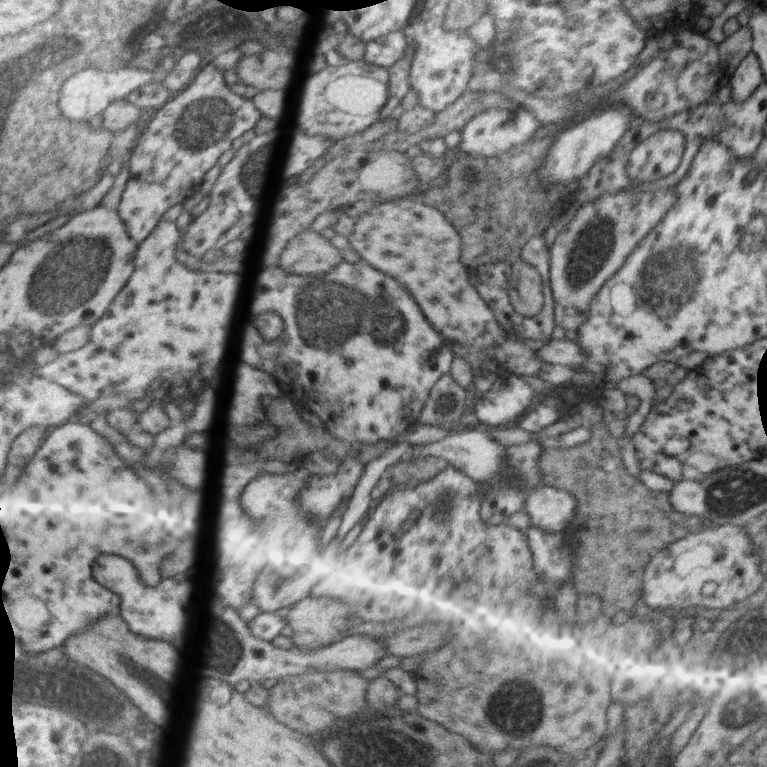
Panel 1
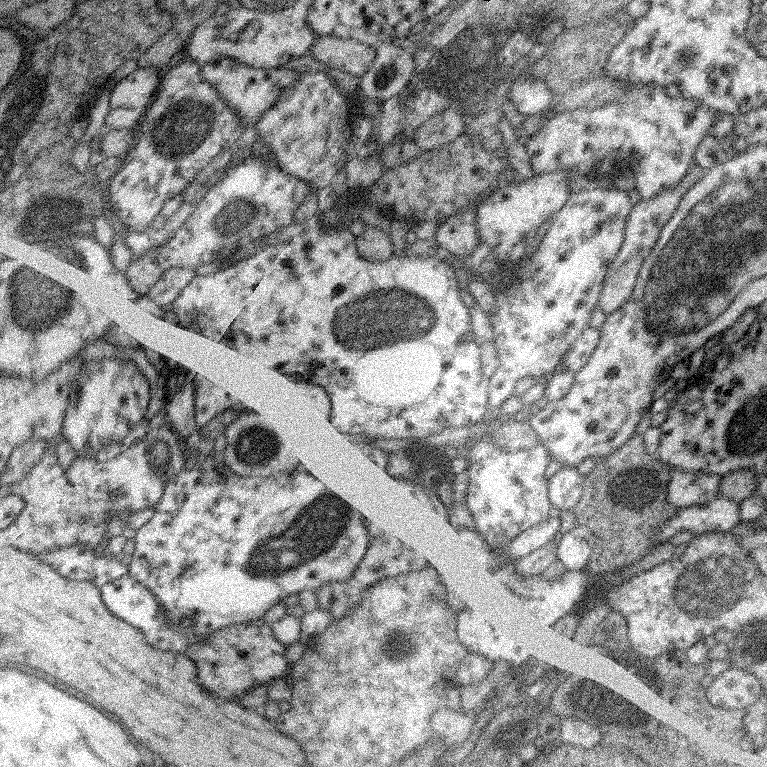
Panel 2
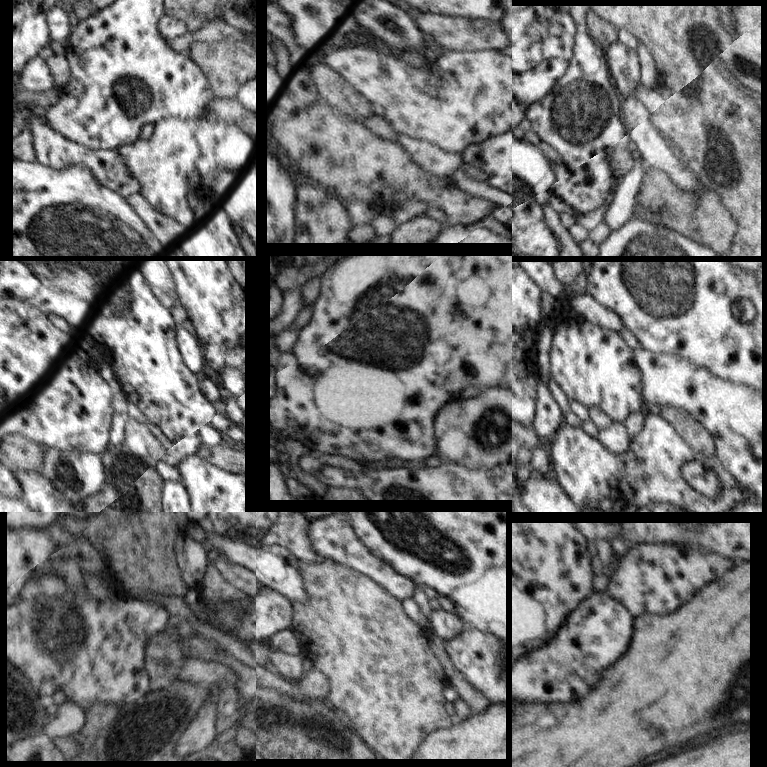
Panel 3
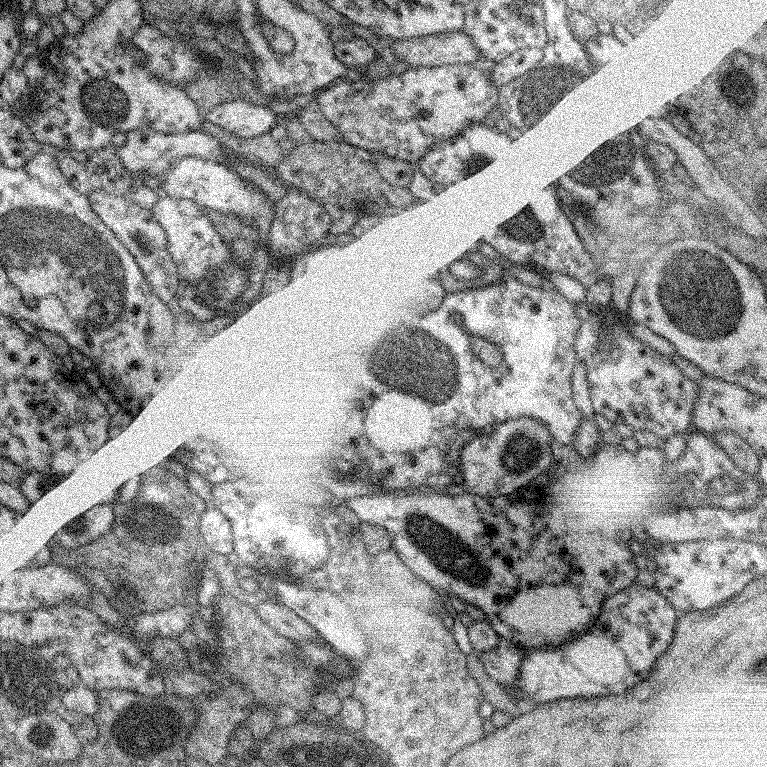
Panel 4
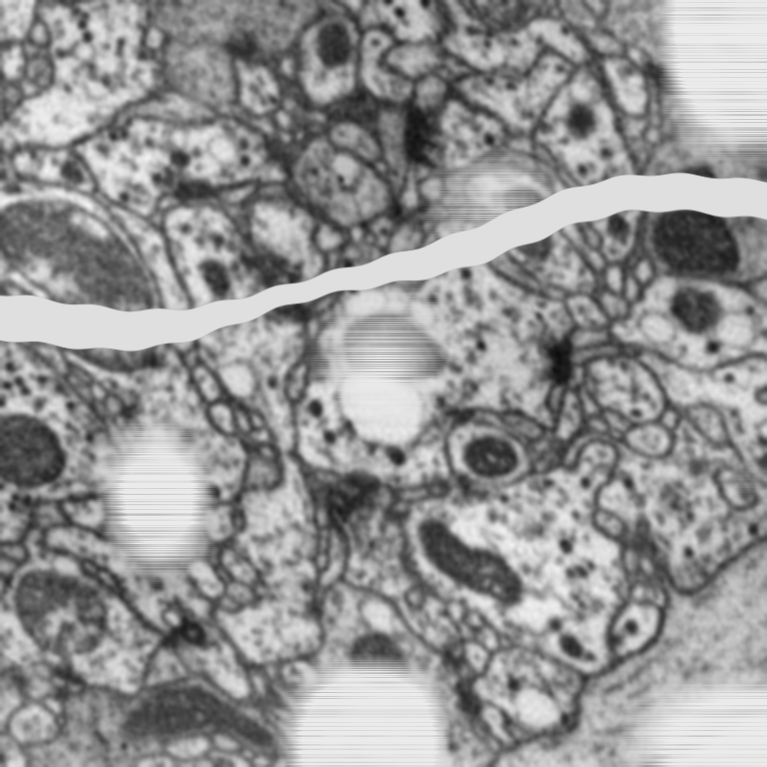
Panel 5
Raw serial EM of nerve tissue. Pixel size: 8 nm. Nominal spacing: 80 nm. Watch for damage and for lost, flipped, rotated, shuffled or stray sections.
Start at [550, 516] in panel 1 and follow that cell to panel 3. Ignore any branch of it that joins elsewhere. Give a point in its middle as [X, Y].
[175, 505]

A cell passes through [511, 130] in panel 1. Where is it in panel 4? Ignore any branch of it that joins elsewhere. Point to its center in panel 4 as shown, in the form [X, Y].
[244, 121]

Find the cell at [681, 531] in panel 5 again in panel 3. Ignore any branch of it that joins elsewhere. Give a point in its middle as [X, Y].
[582, 469]

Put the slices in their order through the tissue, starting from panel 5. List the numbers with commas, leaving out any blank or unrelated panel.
5, 2, 3, 4, 1

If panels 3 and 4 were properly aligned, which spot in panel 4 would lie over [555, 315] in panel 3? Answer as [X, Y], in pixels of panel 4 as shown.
[597, 340]

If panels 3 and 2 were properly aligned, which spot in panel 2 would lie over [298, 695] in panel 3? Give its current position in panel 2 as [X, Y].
[464, 726]

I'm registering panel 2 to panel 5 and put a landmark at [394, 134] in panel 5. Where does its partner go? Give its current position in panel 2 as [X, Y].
[391, 119]

